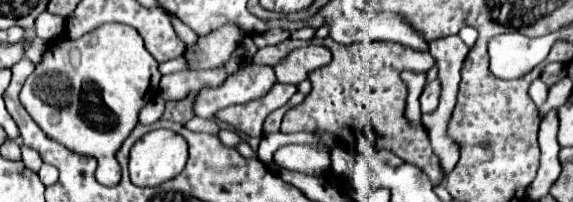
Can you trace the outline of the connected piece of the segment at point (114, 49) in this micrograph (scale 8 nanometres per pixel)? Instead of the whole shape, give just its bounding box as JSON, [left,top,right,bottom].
[19,24,159,186]

